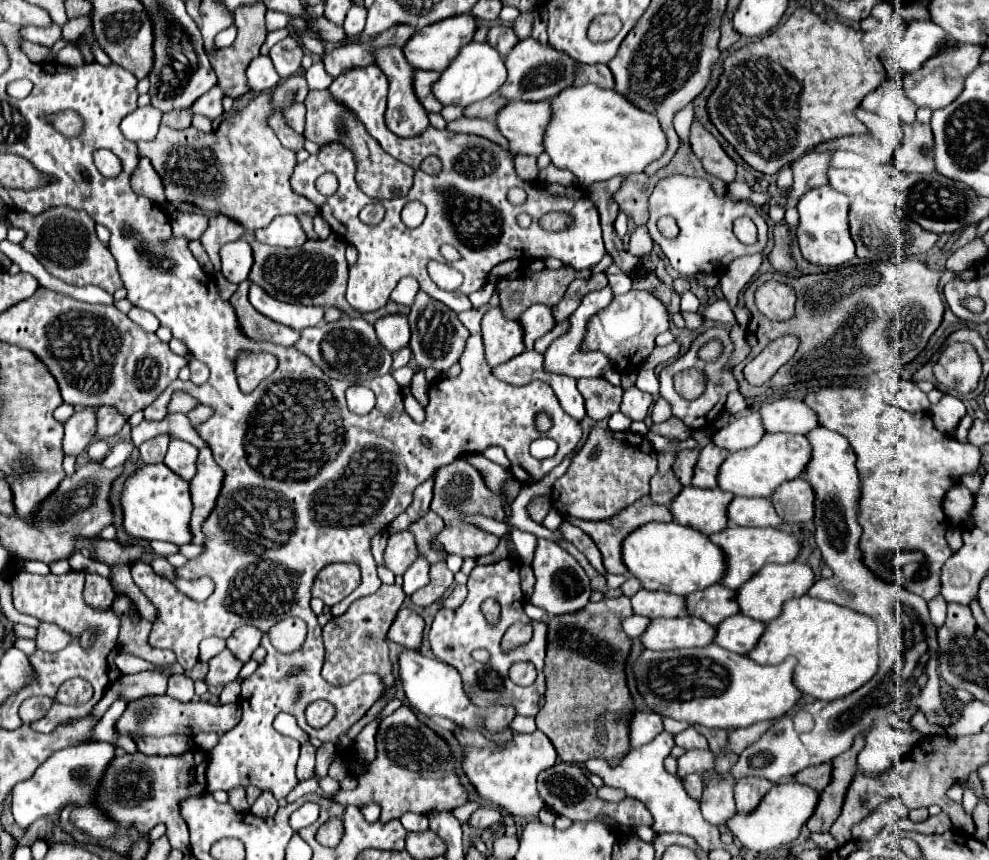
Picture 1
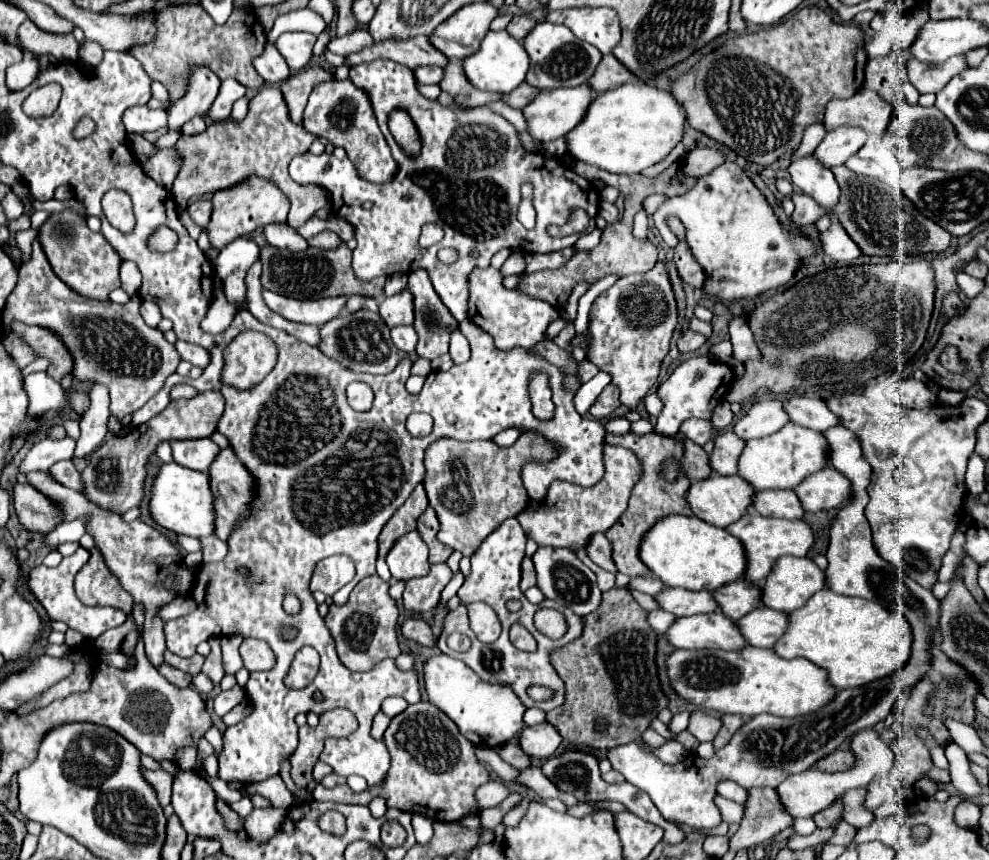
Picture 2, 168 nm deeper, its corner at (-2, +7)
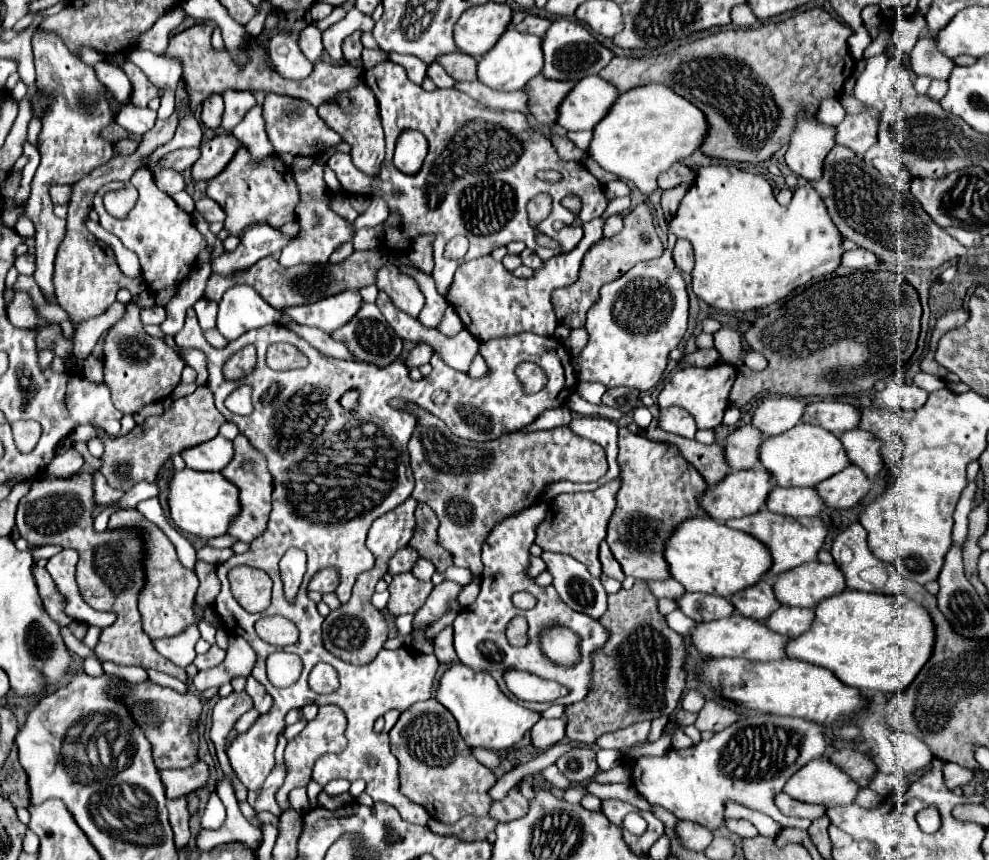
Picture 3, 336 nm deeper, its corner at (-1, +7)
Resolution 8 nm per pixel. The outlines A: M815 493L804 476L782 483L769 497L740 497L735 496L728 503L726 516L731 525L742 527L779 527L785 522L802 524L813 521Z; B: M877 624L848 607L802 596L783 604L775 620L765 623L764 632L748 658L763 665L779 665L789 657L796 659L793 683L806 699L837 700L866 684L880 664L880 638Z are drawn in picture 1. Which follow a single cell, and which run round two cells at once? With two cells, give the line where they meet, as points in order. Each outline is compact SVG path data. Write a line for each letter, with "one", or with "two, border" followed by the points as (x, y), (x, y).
A: two, border (769, 497), (775, 513), (783, 522)
B: one

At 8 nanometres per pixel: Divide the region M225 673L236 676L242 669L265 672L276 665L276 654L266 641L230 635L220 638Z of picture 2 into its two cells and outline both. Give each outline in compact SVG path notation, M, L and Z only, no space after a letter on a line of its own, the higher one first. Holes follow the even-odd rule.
M230 635L220 638L222 662L225 673L236 676L236 673L243 667L239 647L245 637Z
M245 638L239 652L244 668L249 672L265 672L276 665L276 654L266 641Z

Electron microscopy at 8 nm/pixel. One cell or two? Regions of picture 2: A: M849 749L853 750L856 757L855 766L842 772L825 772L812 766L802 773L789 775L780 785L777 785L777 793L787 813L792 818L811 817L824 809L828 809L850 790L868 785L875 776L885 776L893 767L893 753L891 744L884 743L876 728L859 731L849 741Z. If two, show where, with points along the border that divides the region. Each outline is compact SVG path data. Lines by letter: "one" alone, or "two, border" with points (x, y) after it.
A: one

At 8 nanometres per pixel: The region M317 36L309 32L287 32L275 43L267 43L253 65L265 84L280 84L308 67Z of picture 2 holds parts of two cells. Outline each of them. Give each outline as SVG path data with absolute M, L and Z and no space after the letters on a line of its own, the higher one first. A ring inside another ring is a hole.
M287 32L276 40L278 51L284 56L287 65L294 73L308 67L313 58L313 48L317 36L309 32Z
M267 43L263 53L253 60L253 65L266 85L283 83L294 74L275 43Z

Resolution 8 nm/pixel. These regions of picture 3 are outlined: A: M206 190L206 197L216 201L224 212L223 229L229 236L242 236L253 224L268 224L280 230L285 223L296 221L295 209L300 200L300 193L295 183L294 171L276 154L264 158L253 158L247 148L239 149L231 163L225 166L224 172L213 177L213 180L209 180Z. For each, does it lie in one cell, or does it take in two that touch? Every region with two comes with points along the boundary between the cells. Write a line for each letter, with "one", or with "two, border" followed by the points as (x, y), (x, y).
A: one

